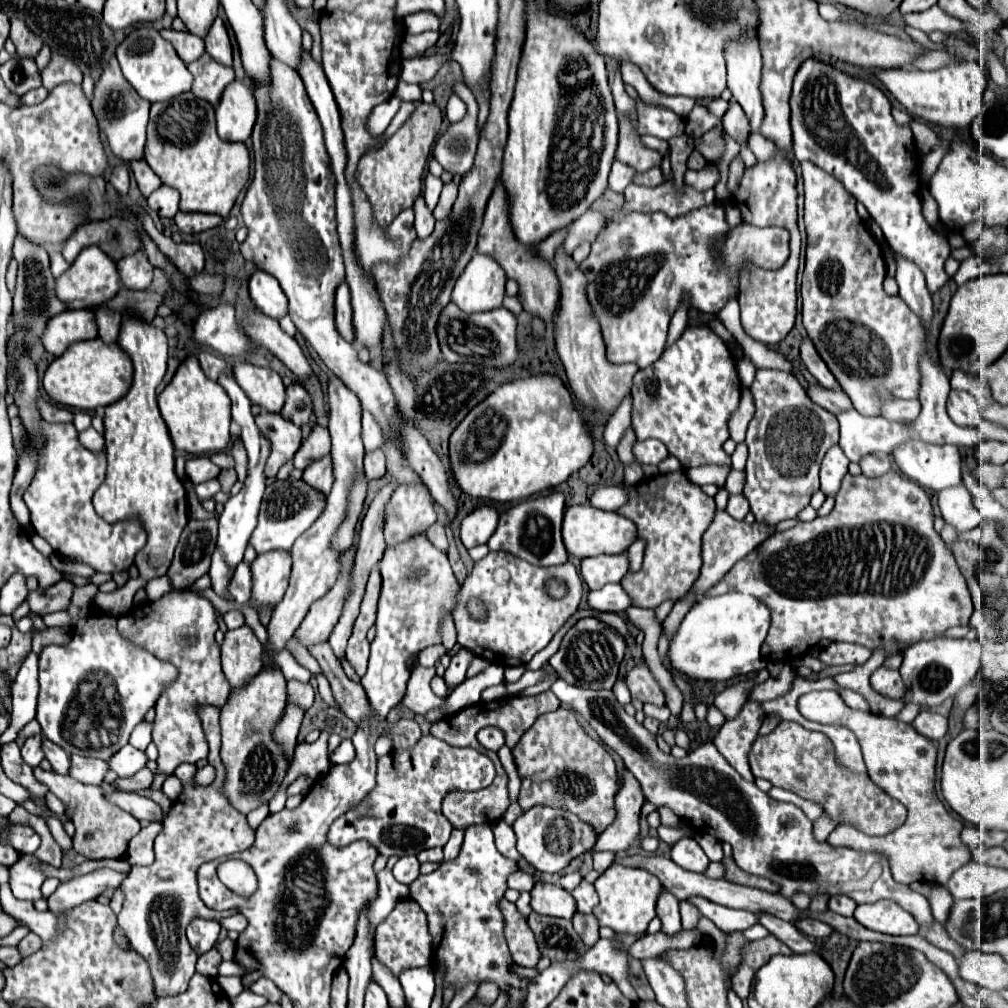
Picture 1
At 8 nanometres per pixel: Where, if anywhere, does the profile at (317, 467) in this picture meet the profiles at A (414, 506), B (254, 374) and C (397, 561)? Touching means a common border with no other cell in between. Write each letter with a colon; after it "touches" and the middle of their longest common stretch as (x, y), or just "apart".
A: apart
B: apart
C: apart

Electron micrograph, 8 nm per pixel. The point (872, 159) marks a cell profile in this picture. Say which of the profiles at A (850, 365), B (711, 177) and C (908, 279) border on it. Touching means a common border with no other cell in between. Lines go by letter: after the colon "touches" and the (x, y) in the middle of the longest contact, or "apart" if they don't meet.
A: touches (832, 175)
B: apart
C: touches (915, 264)

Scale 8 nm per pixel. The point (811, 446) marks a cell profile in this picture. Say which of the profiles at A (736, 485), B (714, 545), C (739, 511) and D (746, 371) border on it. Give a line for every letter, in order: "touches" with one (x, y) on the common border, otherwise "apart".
A: touches (744, 482)
B: touches (765, 523)
C: touches (747, 500)
D: touches (754, 378)

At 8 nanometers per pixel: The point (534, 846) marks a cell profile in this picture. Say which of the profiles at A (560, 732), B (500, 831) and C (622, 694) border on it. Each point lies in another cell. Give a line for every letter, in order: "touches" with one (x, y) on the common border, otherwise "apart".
A: touches (568, 811)
B: touches (515, 841)
C: apart

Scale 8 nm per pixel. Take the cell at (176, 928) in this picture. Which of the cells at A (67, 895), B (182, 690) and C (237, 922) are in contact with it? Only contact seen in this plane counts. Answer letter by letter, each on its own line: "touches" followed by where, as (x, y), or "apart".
A: touches (124, 879)
B: touches (202, 727)
C: touches (228, 916)

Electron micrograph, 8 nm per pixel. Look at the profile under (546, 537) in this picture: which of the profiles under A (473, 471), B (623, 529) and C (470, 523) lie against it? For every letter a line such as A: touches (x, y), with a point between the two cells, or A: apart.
A: touches (532, 495)
B: touches (561, 534)
C: touches (494, 530)

